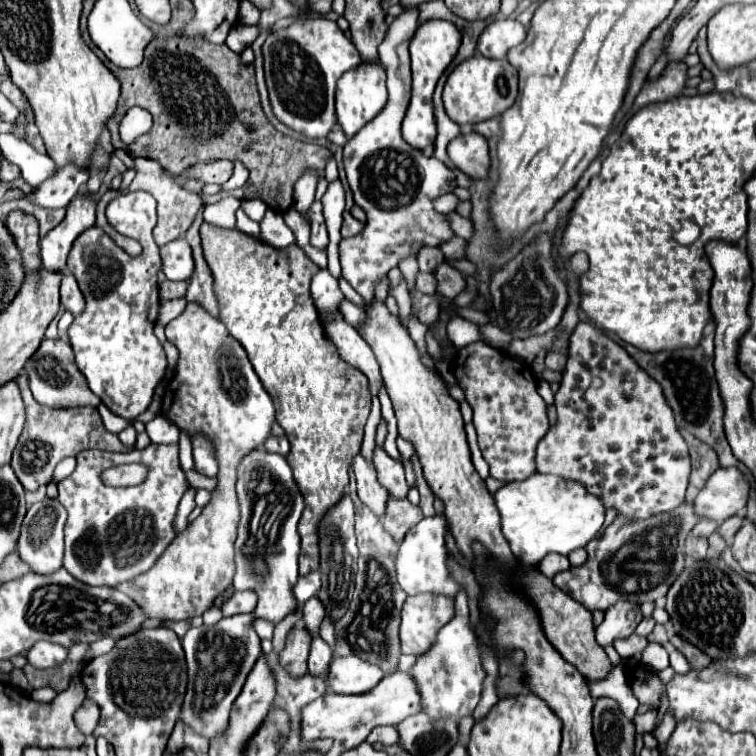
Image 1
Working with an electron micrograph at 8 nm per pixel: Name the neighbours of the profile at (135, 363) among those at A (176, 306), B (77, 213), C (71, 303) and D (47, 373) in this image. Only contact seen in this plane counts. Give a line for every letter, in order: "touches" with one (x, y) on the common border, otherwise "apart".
A: touches (158, 311)
B: touches (73, 244)
C: touches (79, 289)
D: touches (81, 372)

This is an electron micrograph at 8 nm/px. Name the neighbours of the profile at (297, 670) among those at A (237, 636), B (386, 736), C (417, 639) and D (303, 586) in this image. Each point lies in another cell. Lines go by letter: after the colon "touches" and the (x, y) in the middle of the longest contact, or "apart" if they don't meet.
A: apart
B: apart
C: apart
D: apart

